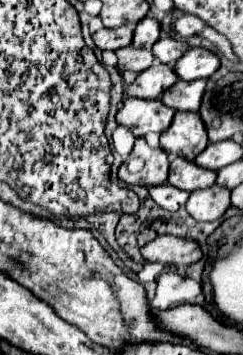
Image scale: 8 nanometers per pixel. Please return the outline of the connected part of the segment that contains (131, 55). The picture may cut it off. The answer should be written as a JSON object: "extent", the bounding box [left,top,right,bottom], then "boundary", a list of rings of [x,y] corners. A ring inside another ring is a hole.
{"extent":[115,46,153,74],"boundary":[[[125,46],[121,50],[115,52],[117,58],[119,58],[119,70],[125,72],[125,70],[131,70],[135,74],[147,70],[151,64],[153,64],[153,54],[149,50],[143,50],[143,48],[133,48],[133,46]]]}

